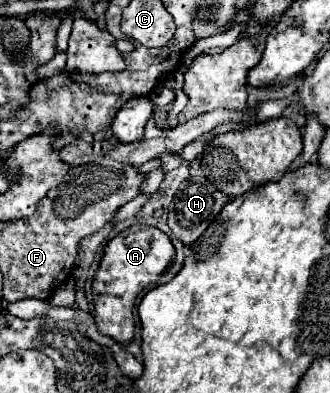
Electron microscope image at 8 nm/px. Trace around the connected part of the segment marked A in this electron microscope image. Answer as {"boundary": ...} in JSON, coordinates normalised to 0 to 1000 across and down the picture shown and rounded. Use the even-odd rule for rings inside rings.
{"boundary":[[[400,575],[345,601],[315,631],[315,656],[279,712],[285,748],[285,814],[309,850],[339,855],[364,875],[394,875],[406,860],[406,774],[418,743],[479,718],[485,697],[503,692],[527,656],[527,626],[491,585],[467,575]]]}

